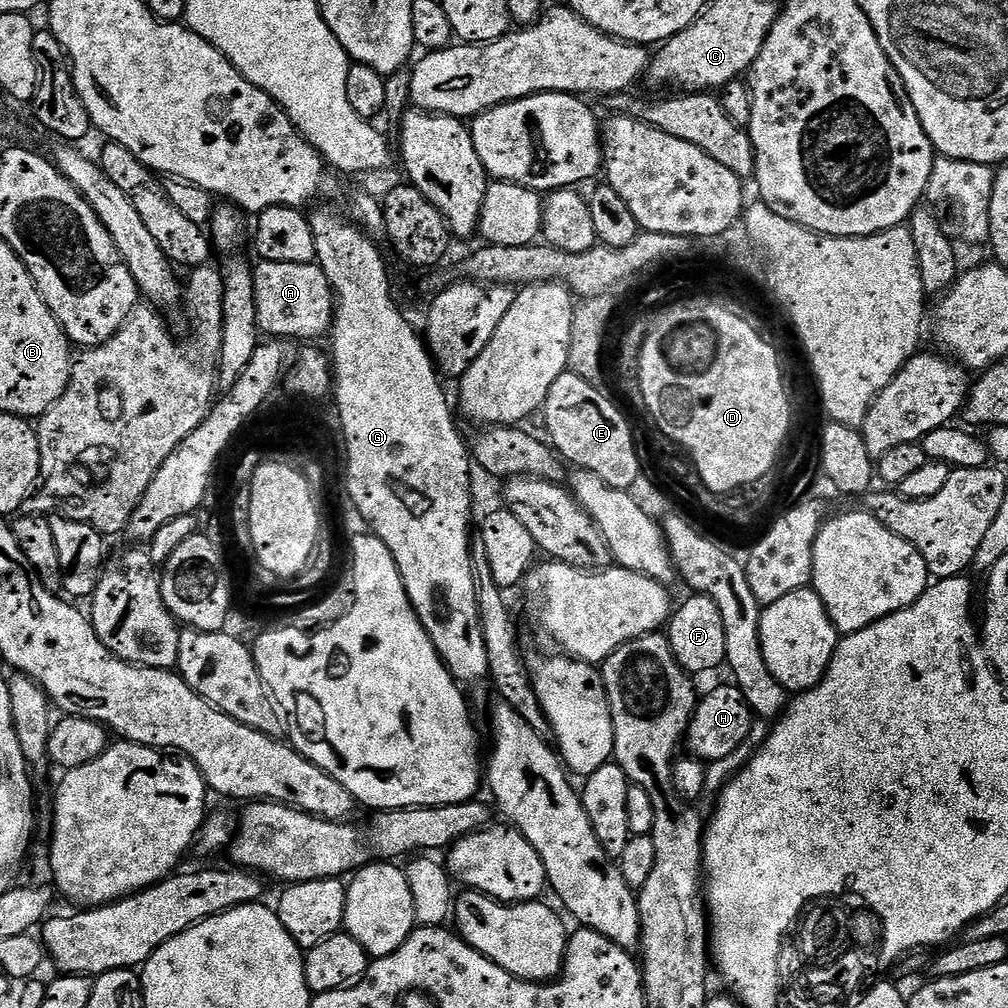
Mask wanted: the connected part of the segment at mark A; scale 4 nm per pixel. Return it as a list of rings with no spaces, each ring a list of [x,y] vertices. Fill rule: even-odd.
[[[260,260],[255,265],[252,277],[254,302],[258,310],[256,324],[265,337],[312,342],[315,336],[329,335],[336,315],[336,293],[332,291],[330,278],[326,278],[319,264]]]

